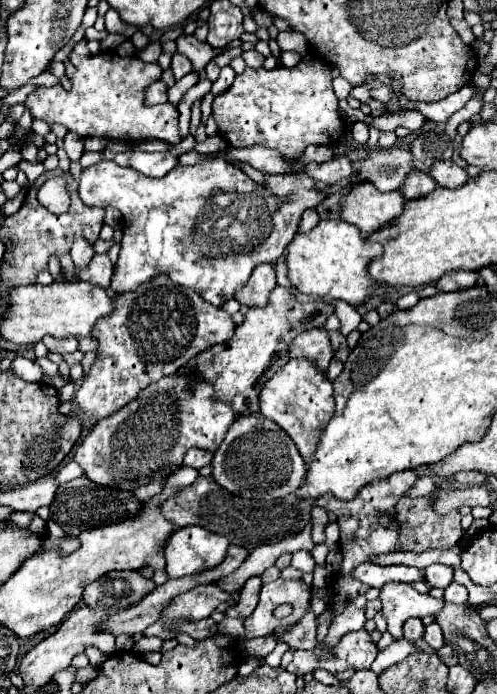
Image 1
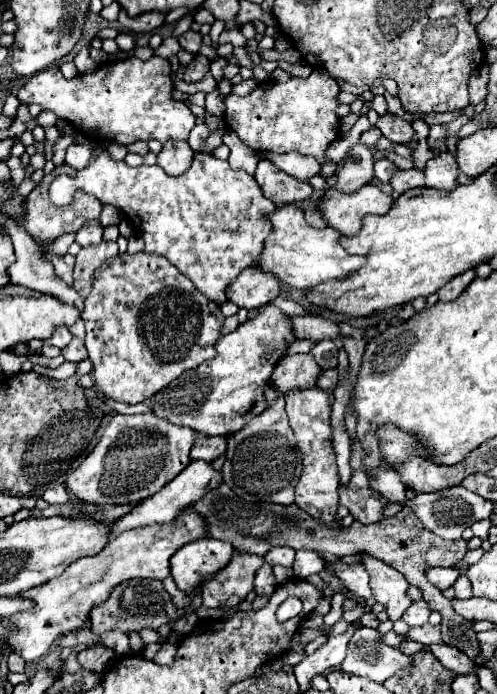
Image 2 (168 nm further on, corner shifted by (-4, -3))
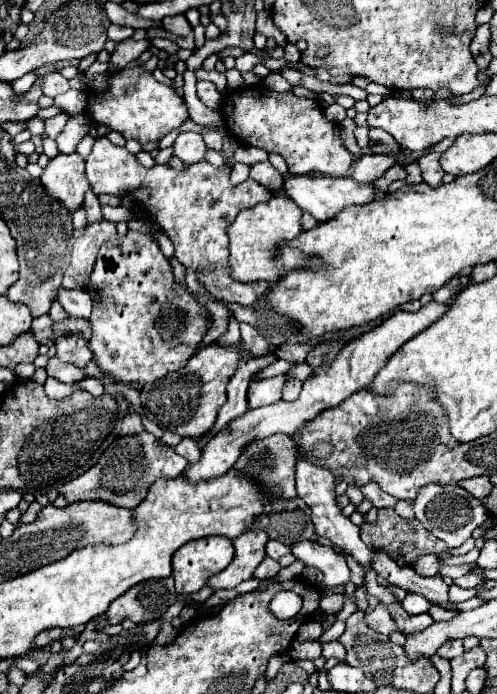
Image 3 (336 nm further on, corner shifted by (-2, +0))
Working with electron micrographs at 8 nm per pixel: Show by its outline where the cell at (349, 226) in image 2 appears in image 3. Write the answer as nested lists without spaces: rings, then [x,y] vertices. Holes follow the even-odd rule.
[[[300,175],[300,177],[290,177],[284,183],[284,193],[296,201],[296,205],[310,213],[316,221],[328,221],[332,219],[338,211],[342,211],[344,207],[350,205],[364,205],[376,199],[374,187],[370,187],[368,183],[354,183],[354,179],[350,177],[324,177],[324,175],[316,175],[316,177],[308,177],[308,175]]]

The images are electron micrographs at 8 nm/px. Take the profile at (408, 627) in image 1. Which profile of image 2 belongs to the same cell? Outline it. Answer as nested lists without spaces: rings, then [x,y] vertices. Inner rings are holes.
[[[418,600],[404,612],[402,620],[412,628],[412,626],[424,626],[428,622],[428,616],[430,616],[428,604],[424,600]]]

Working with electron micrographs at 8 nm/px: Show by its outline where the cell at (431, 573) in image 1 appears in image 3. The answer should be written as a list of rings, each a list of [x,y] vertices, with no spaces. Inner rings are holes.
[[[424,555],[422,559],[418,559],[418,563],[414,563],[414,571],[418,571],[418,575],[424,575],[424,577],[438,575],[438,569],[440,569],[440,563],[436,555]]]

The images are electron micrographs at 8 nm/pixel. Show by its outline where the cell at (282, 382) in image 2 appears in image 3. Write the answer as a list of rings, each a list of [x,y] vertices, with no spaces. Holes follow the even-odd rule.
[[[286,375],[254,381],[248,389],[248,409],[258,409],[282,399],[282,387],[286,383]]]

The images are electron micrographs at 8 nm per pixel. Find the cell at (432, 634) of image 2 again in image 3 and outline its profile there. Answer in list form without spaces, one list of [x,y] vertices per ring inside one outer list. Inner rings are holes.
[[[396,603],[392,609],[390,609],[390,615],[392,619],[396,621],[396,625],[400,627],[402,633],[414,633],[414,631],[422,631],[426,629],[434,619],[430,617],[430,613],[422,613],[422,615],[410,615],[402,603]]]

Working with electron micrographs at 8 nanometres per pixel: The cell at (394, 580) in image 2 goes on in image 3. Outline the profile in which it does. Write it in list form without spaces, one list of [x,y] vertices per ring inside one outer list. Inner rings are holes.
[[[298,459],[296,463],[296,489],[298,489],[298,497],[304,499],[310,509],[312,509],[312,523],[316,527],[316,533],[330,539],[334,545],[340,545],[348,555],[352,555],[364,569],[370,569],[370,559],[372,559],[372,551],[362,543],[360,539],[360,529],[342,515],[338,503],[336,503],[336,493],[334,493],[334,475],[330,475],[328,469],[316,467],[306,459]]]

